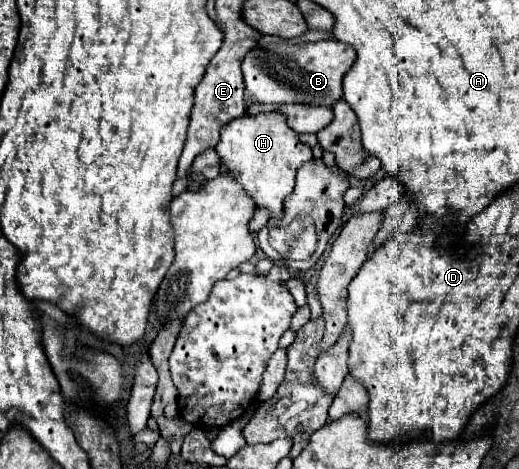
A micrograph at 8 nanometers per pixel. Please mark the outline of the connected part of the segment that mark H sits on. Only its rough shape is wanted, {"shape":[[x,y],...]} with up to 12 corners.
{"shape":[[278,111],[226,123],[216,153],[282,215],[312,159]]}

